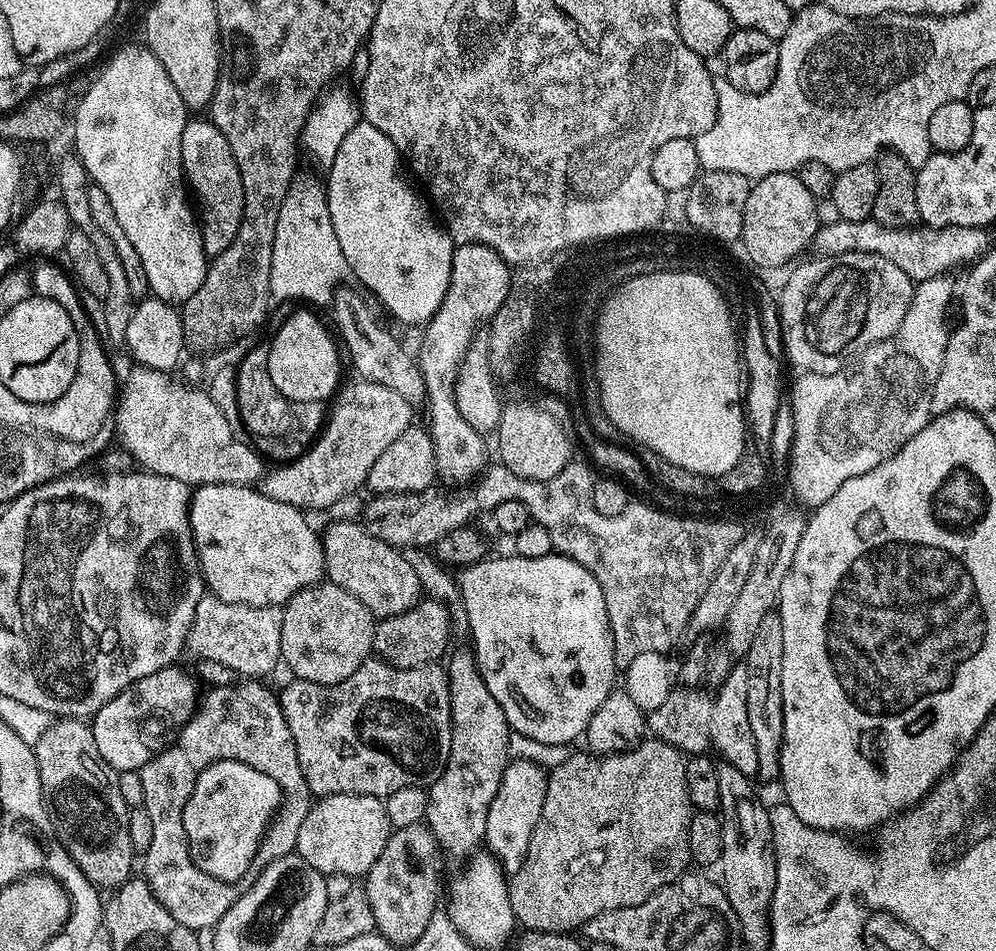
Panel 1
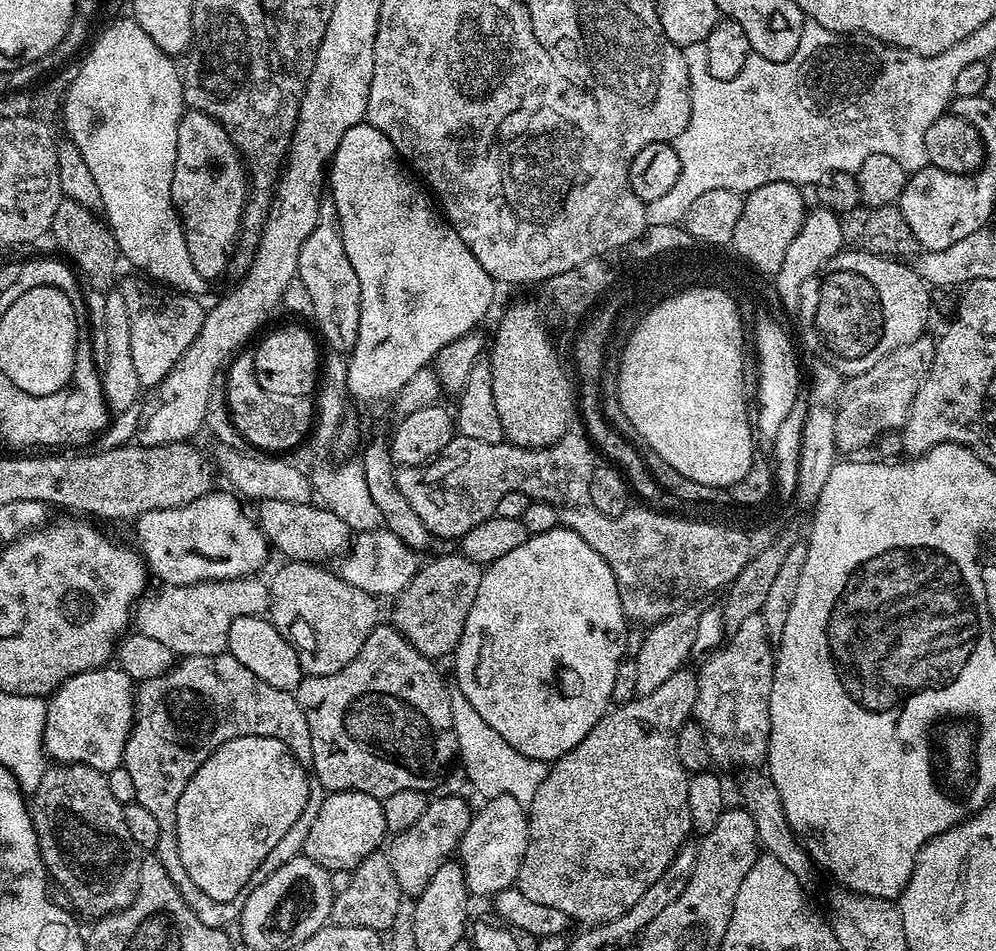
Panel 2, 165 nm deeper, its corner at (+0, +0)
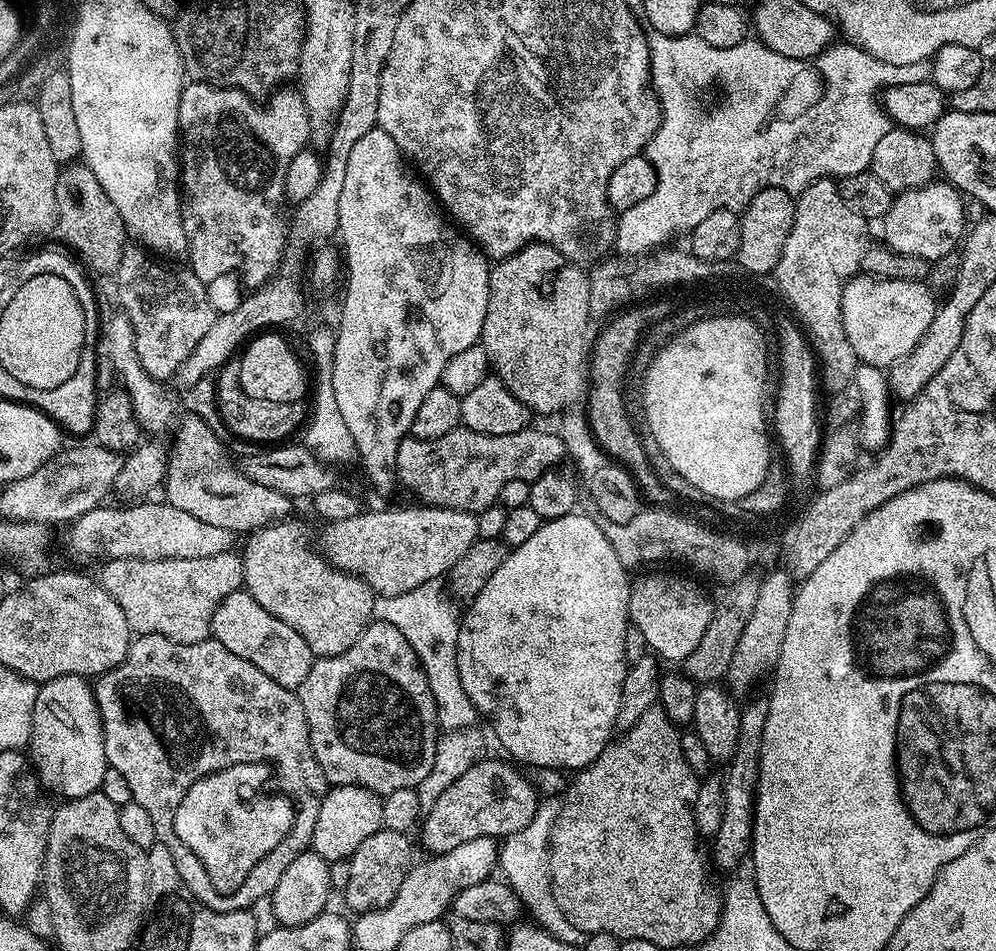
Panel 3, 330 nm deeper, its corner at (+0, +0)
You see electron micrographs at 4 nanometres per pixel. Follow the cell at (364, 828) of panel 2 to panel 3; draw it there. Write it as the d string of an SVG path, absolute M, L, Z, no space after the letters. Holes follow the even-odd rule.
M338 784L329 787L322 798L322 806L318 806L318 822L314 822L314 834L310 845L311 851L319 854L326 861L347 860L370 838L370 834L380 831L382 827L382 799L376 793L366 790L362 786L346 786Z

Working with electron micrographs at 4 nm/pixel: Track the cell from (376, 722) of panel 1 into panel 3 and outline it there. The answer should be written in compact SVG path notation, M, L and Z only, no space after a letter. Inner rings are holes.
M373 619L372 623L366 626L366 630L362 630L358 642L354 642L354 646L350 646L350 650L346 650L337 656L321 656L313 659L310 674L306 674L306 682L302 682L298 695L302 702L302 710L306 714L314 759L318 762L318 766L322 766L322 774L328 779L329 785L362 786L383 798L383 796L394 790L417 788L419 783L426 778L431 767L434 766L438 733L434 695L430 692L426 674L419 664L418 656L411 649L410 643L406 642L406 638L400 633L400 630L389 624L389 622Z

